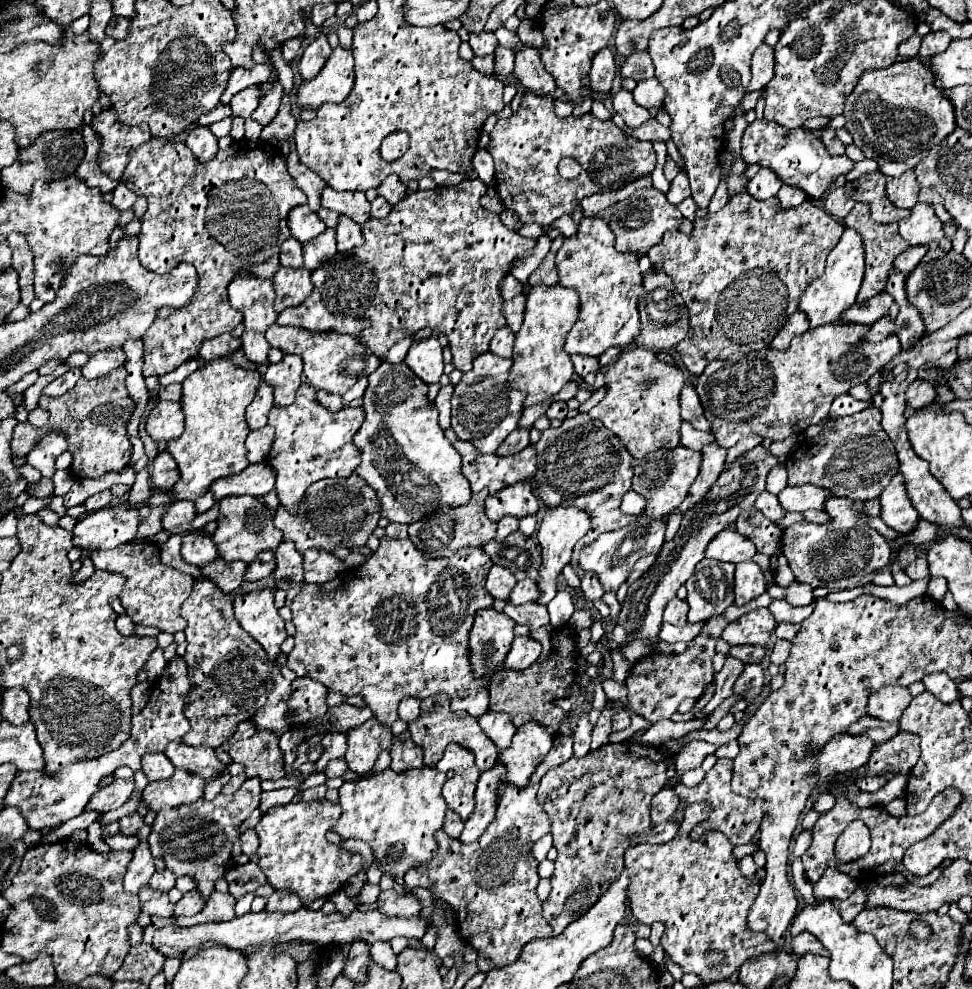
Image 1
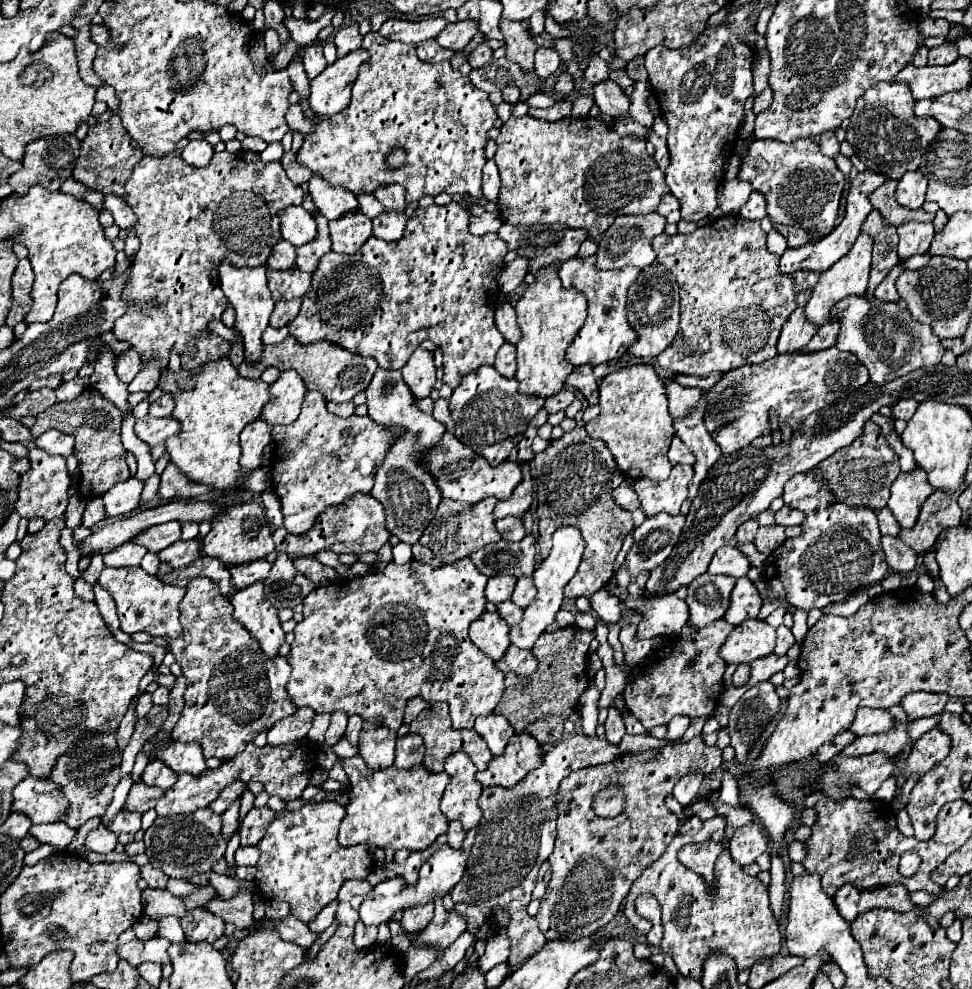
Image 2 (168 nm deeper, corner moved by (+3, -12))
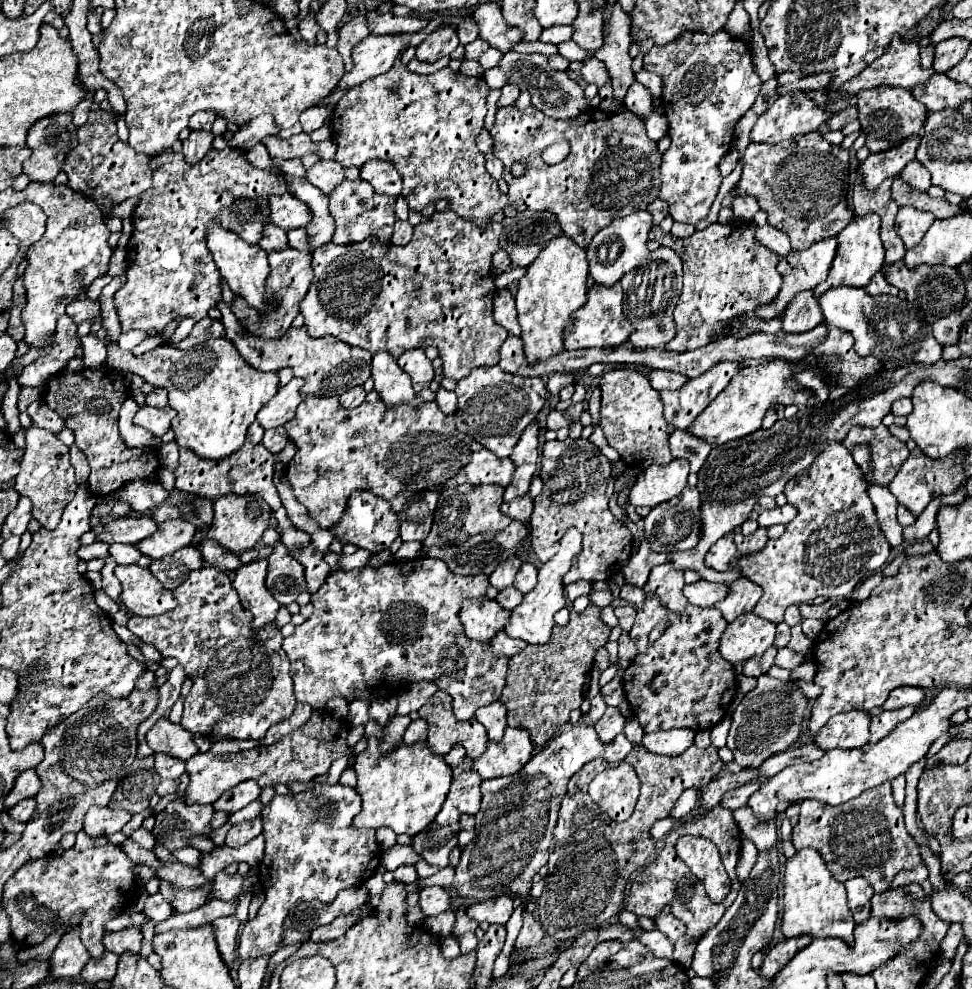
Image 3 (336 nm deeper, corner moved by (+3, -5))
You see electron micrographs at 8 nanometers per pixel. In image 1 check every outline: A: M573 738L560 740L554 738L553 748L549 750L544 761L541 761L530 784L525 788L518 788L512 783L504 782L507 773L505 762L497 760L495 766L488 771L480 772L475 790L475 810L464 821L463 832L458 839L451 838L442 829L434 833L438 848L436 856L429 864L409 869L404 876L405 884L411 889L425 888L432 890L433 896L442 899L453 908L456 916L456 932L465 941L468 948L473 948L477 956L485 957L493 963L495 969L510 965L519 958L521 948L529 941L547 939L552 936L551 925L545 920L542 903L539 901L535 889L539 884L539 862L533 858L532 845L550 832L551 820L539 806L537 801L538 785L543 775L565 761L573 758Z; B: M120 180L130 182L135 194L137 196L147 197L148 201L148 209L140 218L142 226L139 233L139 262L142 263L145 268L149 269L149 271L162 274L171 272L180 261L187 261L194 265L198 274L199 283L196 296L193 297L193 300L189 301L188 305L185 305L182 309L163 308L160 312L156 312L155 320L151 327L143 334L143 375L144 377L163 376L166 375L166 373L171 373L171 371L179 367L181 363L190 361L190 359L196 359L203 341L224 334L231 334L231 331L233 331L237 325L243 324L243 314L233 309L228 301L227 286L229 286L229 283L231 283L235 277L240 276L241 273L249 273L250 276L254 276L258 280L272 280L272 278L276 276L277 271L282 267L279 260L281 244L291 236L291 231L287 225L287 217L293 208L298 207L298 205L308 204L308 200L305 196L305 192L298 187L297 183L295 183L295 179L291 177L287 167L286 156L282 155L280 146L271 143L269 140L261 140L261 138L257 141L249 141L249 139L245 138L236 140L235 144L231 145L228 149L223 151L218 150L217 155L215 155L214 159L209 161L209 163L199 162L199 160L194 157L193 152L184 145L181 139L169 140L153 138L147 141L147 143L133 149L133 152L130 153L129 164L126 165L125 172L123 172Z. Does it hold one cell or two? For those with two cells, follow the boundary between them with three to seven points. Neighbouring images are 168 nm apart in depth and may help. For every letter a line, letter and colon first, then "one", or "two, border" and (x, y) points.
A: two, border (504, 783), (497, 789), (495, 815), (484, 831), (472, 841), (463, 842), (456, 840)
B: one

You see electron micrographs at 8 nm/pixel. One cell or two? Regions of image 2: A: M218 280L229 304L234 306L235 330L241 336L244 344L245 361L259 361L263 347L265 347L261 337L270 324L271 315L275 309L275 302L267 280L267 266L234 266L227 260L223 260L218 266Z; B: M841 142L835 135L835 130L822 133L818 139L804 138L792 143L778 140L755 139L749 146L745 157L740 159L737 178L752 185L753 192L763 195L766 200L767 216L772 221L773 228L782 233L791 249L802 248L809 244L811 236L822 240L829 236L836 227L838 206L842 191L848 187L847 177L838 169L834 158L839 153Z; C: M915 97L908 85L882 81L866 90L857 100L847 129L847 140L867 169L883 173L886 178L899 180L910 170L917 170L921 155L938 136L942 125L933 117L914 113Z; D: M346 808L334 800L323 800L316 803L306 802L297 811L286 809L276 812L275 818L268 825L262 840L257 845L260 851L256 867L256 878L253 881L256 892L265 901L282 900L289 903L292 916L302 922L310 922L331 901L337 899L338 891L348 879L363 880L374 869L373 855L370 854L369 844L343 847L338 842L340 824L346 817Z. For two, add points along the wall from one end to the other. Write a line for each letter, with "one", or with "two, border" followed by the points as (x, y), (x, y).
A: one
B: two, border (818, 139), (819, 149), (827, 156), (833, 158)
C: one
D: one

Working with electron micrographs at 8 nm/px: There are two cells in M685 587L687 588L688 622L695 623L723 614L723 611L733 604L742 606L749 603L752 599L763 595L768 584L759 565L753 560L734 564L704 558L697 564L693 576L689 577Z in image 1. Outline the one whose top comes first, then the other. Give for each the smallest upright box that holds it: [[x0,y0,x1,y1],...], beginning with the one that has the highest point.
[[687,558,736,622],[734,561,768,605]]

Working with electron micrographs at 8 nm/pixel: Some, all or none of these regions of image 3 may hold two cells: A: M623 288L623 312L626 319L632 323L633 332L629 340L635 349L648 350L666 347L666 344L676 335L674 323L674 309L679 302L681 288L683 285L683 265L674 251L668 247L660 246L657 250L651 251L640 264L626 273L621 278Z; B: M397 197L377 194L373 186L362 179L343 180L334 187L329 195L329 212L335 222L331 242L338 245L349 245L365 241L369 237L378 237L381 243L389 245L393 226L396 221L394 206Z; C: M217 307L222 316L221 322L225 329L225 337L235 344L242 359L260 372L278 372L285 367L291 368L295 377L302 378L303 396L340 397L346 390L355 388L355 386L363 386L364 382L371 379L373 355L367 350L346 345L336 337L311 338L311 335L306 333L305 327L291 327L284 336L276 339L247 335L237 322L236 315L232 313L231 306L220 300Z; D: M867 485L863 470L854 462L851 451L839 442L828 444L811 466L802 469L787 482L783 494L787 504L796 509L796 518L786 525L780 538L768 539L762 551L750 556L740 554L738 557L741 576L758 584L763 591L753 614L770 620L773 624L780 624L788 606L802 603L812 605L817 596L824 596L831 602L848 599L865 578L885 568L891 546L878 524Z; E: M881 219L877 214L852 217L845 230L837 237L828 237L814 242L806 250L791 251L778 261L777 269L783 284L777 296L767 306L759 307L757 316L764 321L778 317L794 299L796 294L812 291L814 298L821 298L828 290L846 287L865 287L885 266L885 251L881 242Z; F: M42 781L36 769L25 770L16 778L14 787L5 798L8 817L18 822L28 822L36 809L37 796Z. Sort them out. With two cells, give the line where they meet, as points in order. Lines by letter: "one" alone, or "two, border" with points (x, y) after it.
A: one
B: one
C: one
D: one
E: two, border (837, 237), (837, 245), (828, 273), (812, 290)
F: two, border (34, 798), (22, 799), (7, 809)

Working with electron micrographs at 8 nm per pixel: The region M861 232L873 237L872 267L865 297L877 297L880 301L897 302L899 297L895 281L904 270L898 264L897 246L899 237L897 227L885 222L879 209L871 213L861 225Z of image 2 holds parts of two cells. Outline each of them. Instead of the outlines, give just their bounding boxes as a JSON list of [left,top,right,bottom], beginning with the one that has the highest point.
[[861,209,899,298],[873,264,905,302]]

